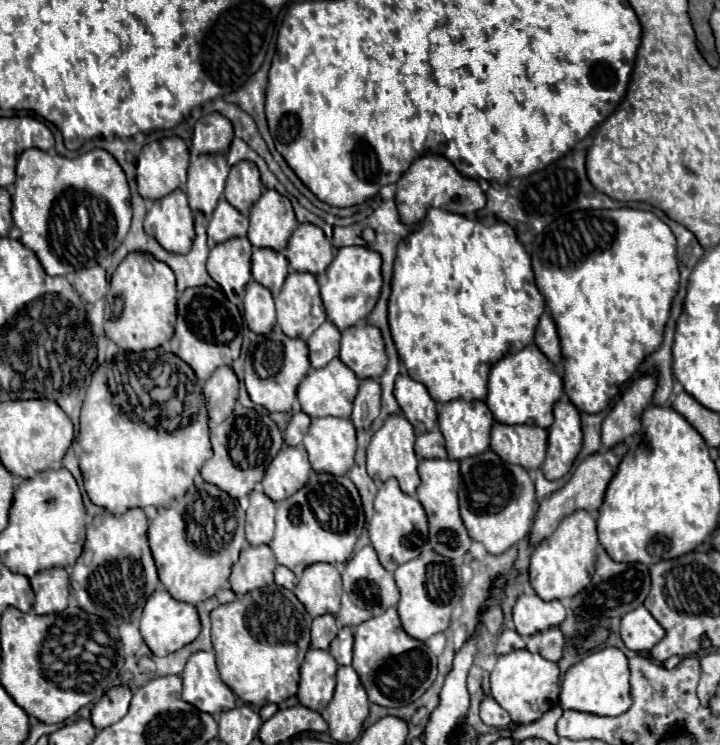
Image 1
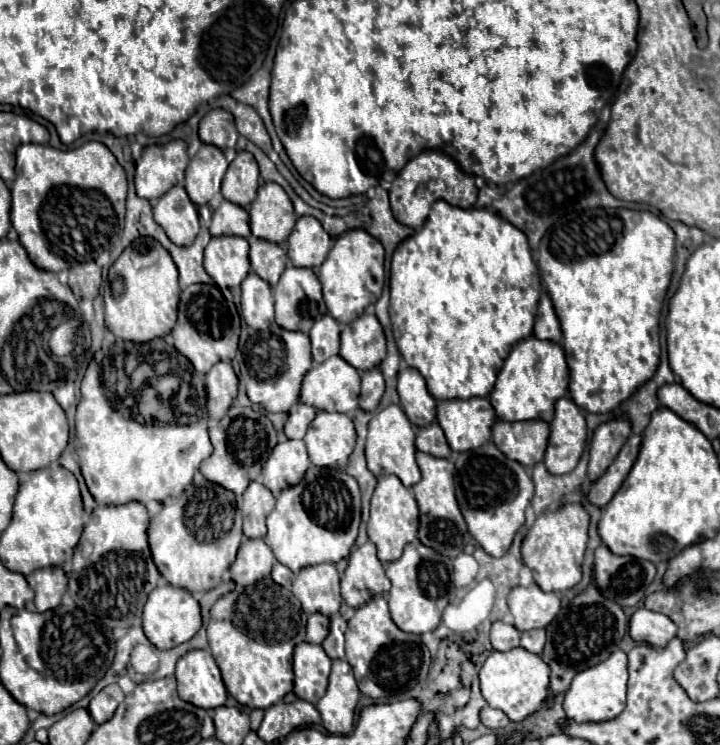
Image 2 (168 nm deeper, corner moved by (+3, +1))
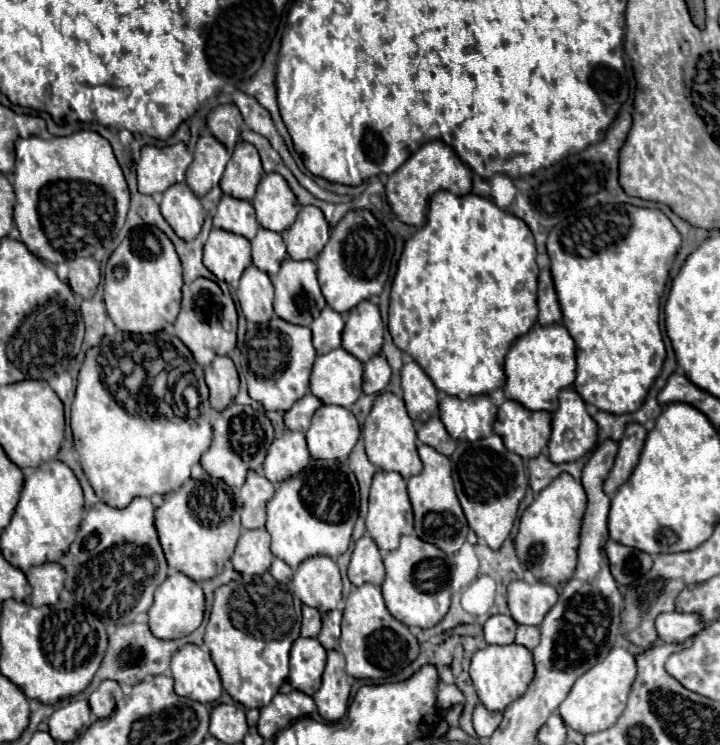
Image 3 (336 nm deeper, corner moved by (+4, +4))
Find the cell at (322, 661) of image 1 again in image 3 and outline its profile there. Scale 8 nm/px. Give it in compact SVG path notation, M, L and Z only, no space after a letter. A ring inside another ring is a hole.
M298 638L290 650L290 686L314 696L322 686L324 666L326 650L322 644L316 638Z

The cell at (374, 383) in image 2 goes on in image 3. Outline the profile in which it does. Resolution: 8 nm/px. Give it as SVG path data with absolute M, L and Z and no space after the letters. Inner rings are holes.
M374 356L364 364L364 380L362 390L364 394L380 394L390 380L390 366L384 356Z

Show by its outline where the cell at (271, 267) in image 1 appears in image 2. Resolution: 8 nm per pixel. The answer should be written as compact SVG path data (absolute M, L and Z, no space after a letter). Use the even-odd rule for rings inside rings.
M249 237L249 245L251 245L251 269L265 279L271 287L277 285L283 269L287 267L287 253L281 245L277 243L269 243L265 239L257 239L257 237Z

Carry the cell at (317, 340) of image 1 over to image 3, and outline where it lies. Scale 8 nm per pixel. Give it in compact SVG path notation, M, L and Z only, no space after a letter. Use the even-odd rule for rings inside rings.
M326 306L324 312L310 326L316 352L318 354L328 354L330 350L340 348L340 344L342 344L342 338L340 338L342 328L344 328L342 316L336 310Z

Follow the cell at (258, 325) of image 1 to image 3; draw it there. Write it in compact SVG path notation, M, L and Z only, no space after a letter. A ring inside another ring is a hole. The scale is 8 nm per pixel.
M248 266L240 278L240 286L236 290L240 308L248 322L264 324L272 318L272 298L274 288L266 272L256 266Z

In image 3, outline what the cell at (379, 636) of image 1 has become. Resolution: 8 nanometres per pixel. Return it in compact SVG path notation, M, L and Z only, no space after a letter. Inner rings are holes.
M364 584L360 588L354 588L346 600L340 652L346 656L346 672L352 678L390 680L418 658L420 646L418 640L408 630L408 626L398 622L388 612L380 588L372 584Z

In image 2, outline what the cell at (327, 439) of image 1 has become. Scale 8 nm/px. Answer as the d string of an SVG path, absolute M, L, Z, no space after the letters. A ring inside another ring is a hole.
M317 411L317 417L307 429L305 445L313 465L345 469L355 447L353 421L343 413Z

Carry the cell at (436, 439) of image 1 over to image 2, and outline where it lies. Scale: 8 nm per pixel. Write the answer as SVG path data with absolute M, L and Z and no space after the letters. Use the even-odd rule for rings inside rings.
M433 421L431 425L427 425L427 427L423 427L423 429L417 431L415 445L417 445L419 451L429 453L433 457L445 457L447 459L447 457L453 455L453 451L447 445L445 435L443 435L443 431L441 431L441 427L439 427L437 421Z

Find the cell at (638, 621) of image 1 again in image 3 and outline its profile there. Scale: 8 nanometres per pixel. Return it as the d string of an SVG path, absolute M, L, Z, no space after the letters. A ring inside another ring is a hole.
M664 612L654 622L658 638L662 642L684 642L690 636L696 636L704 624L694 614L680 614L680 612Z

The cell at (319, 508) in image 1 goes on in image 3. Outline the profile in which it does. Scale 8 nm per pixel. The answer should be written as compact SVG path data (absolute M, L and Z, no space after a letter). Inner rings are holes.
M312 460L298 476L280 482L274 498L268 502L266 530L272 536L272 554L292 570L312 556L336 560L348 550L358 518L358 504L358 482L346 464L338 460Z

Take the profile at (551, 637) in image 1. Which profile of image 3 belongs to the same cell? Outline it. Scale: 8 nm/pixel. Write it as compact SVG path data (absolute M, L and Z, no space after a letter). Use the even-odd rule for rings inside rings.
M518 626L516 644L522 644L528 650L534 650L538 642L540 642L540 630L536 626Z

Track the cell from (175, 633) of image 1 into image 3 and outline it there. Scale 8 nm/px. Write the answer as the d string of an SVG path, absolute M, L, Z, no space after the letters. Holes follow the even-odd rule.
M170 572L164 584L156 588L154 604L148 610L150 632L160 640L176 640L194 632L202 624L202 618L204 618L204 594L200 584L196 584L194 580L180 572Z

